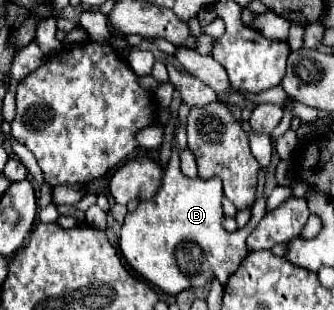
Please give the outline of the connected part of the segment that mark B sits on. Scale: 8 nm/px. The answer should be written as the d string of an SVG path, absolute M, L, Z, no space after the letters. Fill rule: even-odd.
M173 152L167 164L163 186L149 202L141 202L135 212L125 216L119 236L119 248L127 264L137 276L161 290L163 294L179 294L189 288L205 286L211 276L217 276L221 284L237 270L247 250L247 236L251 234L266 213L265 194L257 198L252 207L248 224L237 232L223 228L223 188L221 180L187 178L179 170L179 158Z

